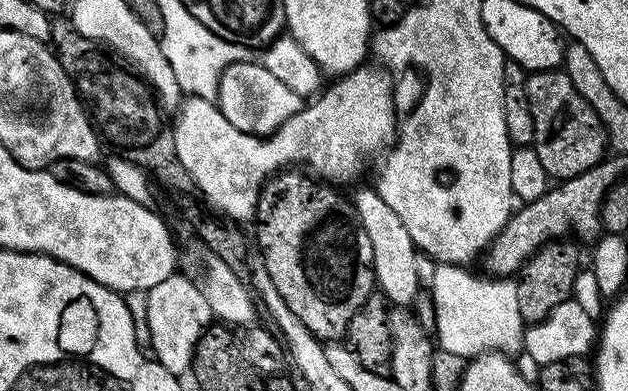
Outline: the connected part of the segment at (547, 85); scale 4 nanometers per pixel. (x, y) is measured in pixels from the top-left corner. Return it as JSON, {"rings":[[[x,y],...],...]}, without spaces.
{"rings":[[[556,68],[530,72],[525,78],[525,90],[527,103],[531,103],[531,119],[535,119],[531,147],[539,155],[546,177],[566,181],[606,160],[607,138],[603,123],[591,103],[575,91],[575,83],[571,83],[564,71]]]}

